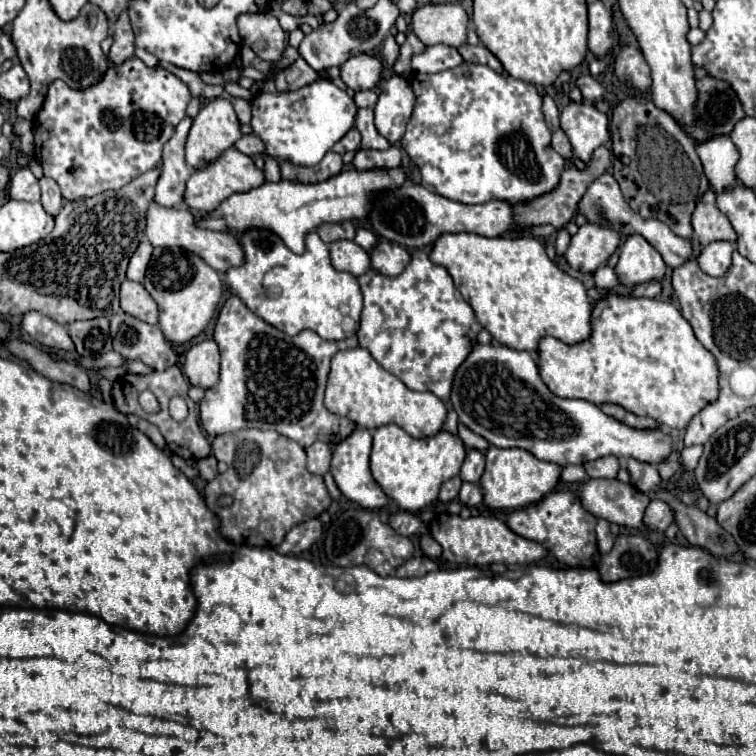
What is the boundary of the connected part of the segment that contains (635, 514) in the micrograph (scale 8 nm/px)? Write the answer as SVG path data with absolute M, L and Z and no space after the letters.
M586 479L578 487L578 495L580 503L584 503L594 517L602 517L616 525L644 529L642 515L650 497L632 483L622 483L618 479Z

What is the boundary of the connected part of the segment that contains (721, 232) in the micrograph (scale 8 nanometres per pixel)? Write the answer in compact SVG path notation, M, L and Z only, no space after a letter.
M706 191L696 203L696 209L692 213L692 227L694 237L700 241L700 245L708 245L712 241L736 241L734 227L730 225L728 217L716 207L714 191Z

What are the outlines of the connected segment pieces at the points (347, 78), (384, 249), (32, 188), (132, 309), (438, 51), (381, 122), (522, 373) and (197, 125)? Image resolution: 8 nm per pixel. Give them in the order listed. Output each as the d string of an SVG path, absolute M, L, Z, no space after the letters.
M360 53L352 59L348 59L340 67L340 77L346 83L346 87L354 91L364 91L364 89L374 89L378 79L382 75L382 63L366 53Z
M378 241L374 249L370 251L370 261L382 261L378 271L386 277L396 277L404 271L404 267L410 261L410 253L390 241Z
M30 169L14 171L8 189L10 189L12 199L24 199L24 201L38 201L40 199L40 185Z
M126 279L120 285L120 305L128 315L132 315L144 323L150 323L150 325L158 323L158 307L156 307L154 299L136 281Z
M432 45L424 47L422 53L412 55L412 69L416 73L440 73L446 69L452 69L462 63L462 57L458 49L448 45Z
M392 75L382 81L378 103L374 107L374 125L390 145L398 145L414 109L414 93L404 77Z
M474 343L472 351L464 359L464 363L456 369L450 393L450 407L458 413L462 425L466 425L476 435L482 435L488 443L496 447L520 447L530 451L540 461L550 461L560 467L578 465L586 461L594 461L598 457L614 455L618 459L634 457L644 463L658 465L672 451L672 439L662 431L638 431L632 429L600 411L598 405L582 399L562 399L554 395L544 381L540 379L538 363L528 351L516 351L500 343Z
M224 97L212 99L212 101L202 105L200 113L192 121L192 127L190 127L190 133L186 139L186 163L192 165L194 169L200 169L200 167L208 165L210 161L214 161L220 153L230 149L240 137L242 137L240 123L236 119L232 103Z

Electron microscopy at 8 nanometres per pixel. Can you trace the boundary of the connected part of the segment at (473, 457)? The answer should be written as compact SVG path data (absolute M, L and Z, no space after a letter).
M476 449L468 451L466 459L464 459L464 465L462 465L462 471L460 471L460 477L464 481L476 483L482 477L482 471L484 471L484 453L476 451Z

